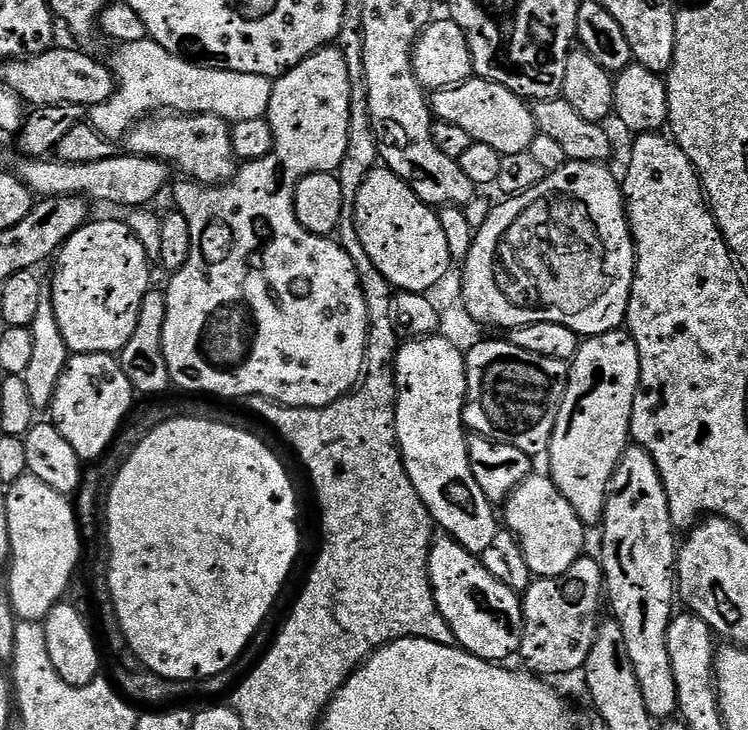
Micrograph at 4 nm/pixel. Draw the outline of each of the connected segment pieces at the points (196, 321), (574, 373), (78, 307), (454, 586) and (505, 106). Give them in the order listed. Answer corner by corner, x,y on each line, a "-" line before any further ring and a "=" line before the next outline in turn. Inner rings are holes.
329,46
327,48
321,48
319,52
316,52
310,58
306,58
301,62
301,64
294,66
289,72
285,72
283,76
279,77
279,79
275,81
275,84
273,85
273,98
268,107
268,114
266,117
276,135
276,142
270,150
270,154
266,154
266,158
247,161
247,163
237,171
236,175
232,177
229,183
221,184
219,186
193,187
193,192
190,193
180,205
178,205
179,211
185,216
192,220
201,220
204,224
204,229
202,230
202,238
198,245
198,250
193,251
185,264
181,265
180,268
177,268
177,270
171,273
170,278
172,278
172,281
168,284
168,290
166,289
167,312
164,320
164,356
169,366
171,383
175,385
176,388
177,386
185,388
188,392
209,392
212,396
241,396
241,398
247,398
250,396
267,396
268,399
274,400
276,403
283,404
290,408
321,408
327,404
332,404
336,400
341,400
343,396
348,395
353,388
359,385
362,377
365,375
366,361
370,356
370,300
366,295
365,285
362,283
362,272
360,276
359,270
356,269
355,258
352,257
342,245
335,244
335,239
327,236
316,236
315,233
308,230
306,226
302,224
298,214
296,213
296,188
302,182
302,178
306,178
315,172
336,172
337,169
339,169
340,164
343,162
343,159
346,158
348,150
348,140
351,137
351,122
354,119
354,113
352,113
352,68
348,65
347,54
344,53
342,49
336,47
337,46
=
628,330
587,337
576,351
576,359
571,361
568,393
564,396
559,422
556,423
556,430
552,435
550,475
585,525
592,526
603,516
605,519
610,485
619,469
620,459
630,447
632,415
636,413
638,397
642,391
640,372
640,350
636,345
636,337
=
96,220
81,226
58,253
60,270
56,276
56,286
50,292
54,303
56,316
60,321
61,332
68,343
69,351
74,354
81,352
107,352
120,354
130,342
135,328
139,324
143,300
153,287
152,268
148,265
150,254
144,249
144,244
131,223
120,220
=
453,538
437,539
428,556
436,605
451,626
459,647
484,660
504,662
508,655
519,653
524,637
524,602
517,589
506,586
473,554
=
473,78
453,88
437,88
431,93
430,107
437,121
464,128
475,143
494,146
504,156
529,151
538,135
536,113
529,101
494,80

